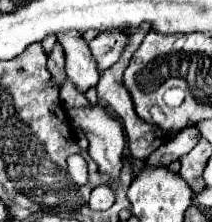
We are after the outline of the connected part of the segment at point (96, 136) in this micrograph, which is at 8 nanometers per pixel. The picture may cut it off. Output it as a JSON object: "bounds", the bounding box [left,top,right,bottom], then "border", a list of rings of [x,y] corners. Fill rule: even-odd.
{"bounds":[69,105,125,177],"border":[[[101,105],[87,109],[69,109],[69,119],[73,125],[83,127],[89,141],[89,155],[97,163],[99,173],[109,177],[119,177],[123,169],[123,149],[125,135],[115,117],[111,117]]]}

